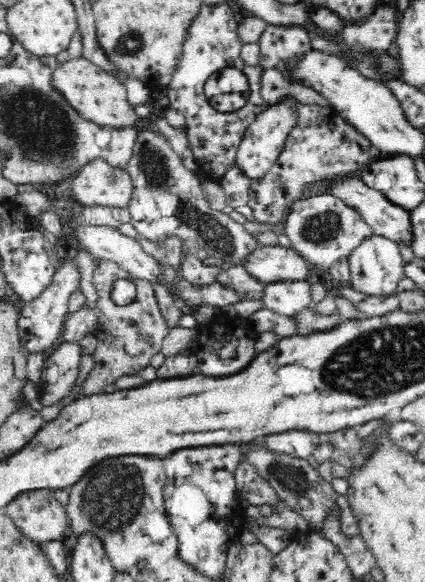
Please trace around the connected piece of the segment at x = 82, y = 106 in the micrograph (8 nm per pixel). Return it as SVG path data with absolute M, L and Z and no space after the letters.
M85 56L61 60L53 70L50 84L54 91L59 91L67 103L79 112L79 115L93 123L122 128L134 126L140 119L135 114L133 105L127 101L127 92L121 80L101 69Z

